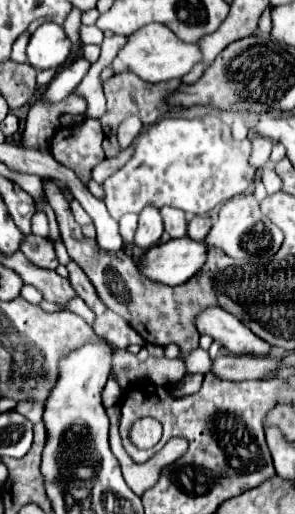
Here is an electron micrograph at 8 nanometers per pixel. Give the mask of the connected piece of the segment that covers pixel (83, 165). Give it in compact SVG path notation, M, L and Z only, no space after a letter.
M87 118L77 126L59 128L51 138L51 154L87 182L91 178L91 168L105 158L101 148L103 138L105 134L99 120Z

